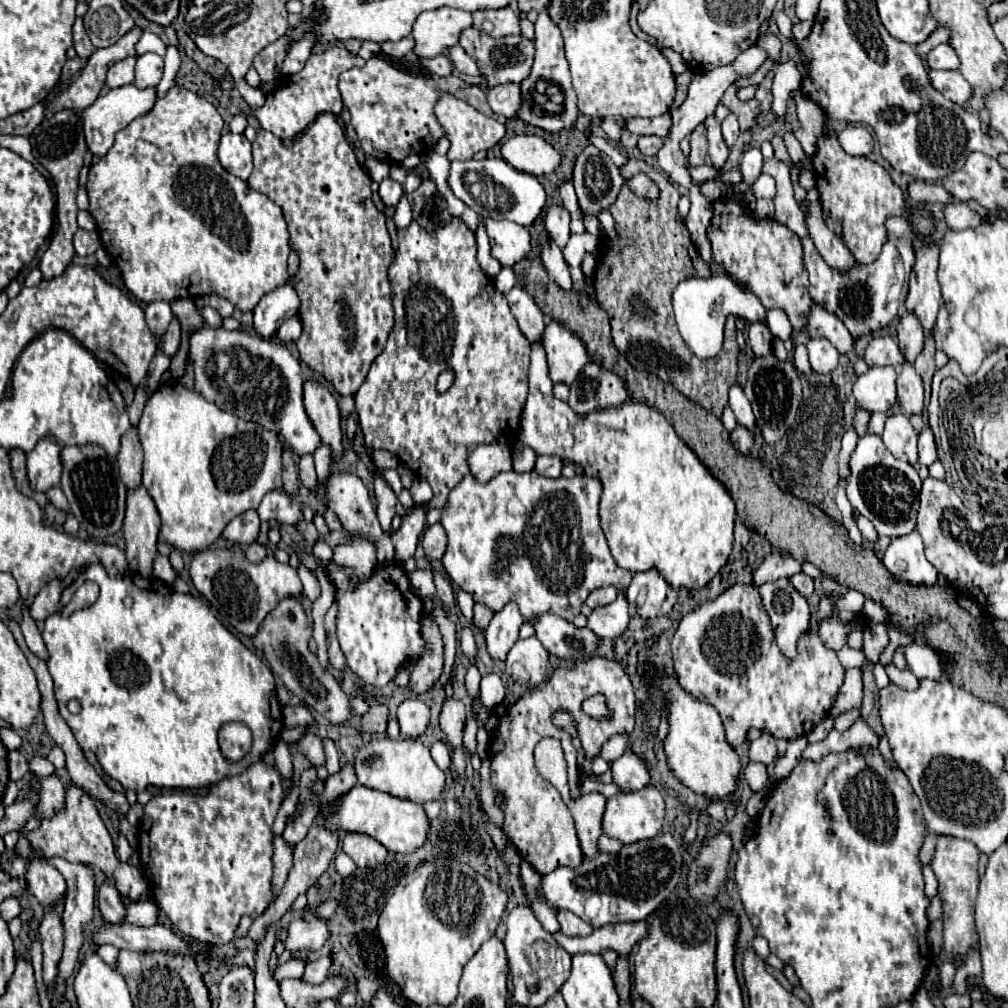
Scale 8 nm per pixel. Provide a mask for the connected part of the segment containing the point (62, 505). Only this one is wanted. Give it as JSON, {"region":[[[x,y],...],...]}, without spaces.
{"region":[[[59,486],[51,488],[51,490],[47,492],[47,498],[49,498],[49,502],[51,502],[53,506],[57,506],[59,510],[63,510],[65,514],[71,514],[71,510],[69,510],[69,504],[67,504],[67,498],[63,496],[63,490],[61,490]]]}

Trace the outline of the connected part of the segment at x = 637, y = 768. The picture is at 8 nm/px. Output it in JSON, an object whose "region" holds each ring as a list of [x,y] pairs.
{"region":[[[625,752],[611,764],[613,784],[619,786],[621,792],[637,792],[649,784],[649,768],[647,764],[633,752]]]}

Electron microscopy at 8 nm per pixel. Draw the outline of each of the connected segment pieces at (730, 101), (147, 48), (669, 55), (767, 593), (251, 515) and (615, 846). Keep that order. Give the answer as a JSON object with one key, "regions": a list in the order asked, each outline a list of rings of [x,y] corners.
{"regions":[[[[729,86],[721,98],[721,104],[725,104],[733,114],[737,114],[739,118],[739,124],[743,130],[751,128],[751,124],[755,122],[755,116],[757,116],[757,106],[759,102],[757,100],[747,100],[747,102],[741,102],[737,96],[735,96],[735,86]]],[[[149,30],[137,42],[137,54],[145,54],[145,52],[155,52],[159,56],[165,56],[165,44],[163,44],[163,40],[157,34],[149,32]]],[[[661,48],[661,52],[663,52],[663,56],[669,60],[669,64],[671,64],[671,68],[673,68],[673,74],[683,74],[683,72],[687,70],[685,60],[683,60],[677,52],[673,52],[671,48]]],[[[787,578],[777,582],[765,582],[759,586],[765,612],[771,618],[775,640],[781,646],[785,658],[797,654],[797,642],[801,634],[809,630],[809,606],[807,600],[789,584]]],[[[247,510],[245,514],[239,514],[237,518],[233,518],[233,522],[229,522],[229,526],[225,526],[221,538],[235,542],[235,544],[251,544],[257,540],[259,534],[259,516],[255,510]]],[[[601,834],[597,840],[597,848],[599,852],[605,852],[605,854],[617,854],[617,850],[621,850],[621,842],[615,838],[609,838],[607,834]]]]}

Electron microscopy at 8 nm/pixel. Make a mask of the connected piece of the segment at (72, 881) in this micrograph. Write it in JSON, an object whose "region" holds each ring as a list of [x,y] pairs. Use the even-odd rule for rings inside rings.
{"region":[[[47,858],[47,862],[57,868],[61,872],[61,876],[65,878],[67,882],[67,896],[65,896],[65,910],[63,910],[63,928],[65,928],[65,950],[63,950],[63,958],[59,962],[59,976],[57,976],[57,984],[63,984],[69,974],[73,972],[75,968],[75,962],[77,962],[77,954],[79,954],[79,948],[83,944],[83,932],[85,928],[89,926],[91,918],[93,918],[93,908],[95,908],[95,872],[89,864],[73,864],[73,862],[65,862],[63,858]]]}

